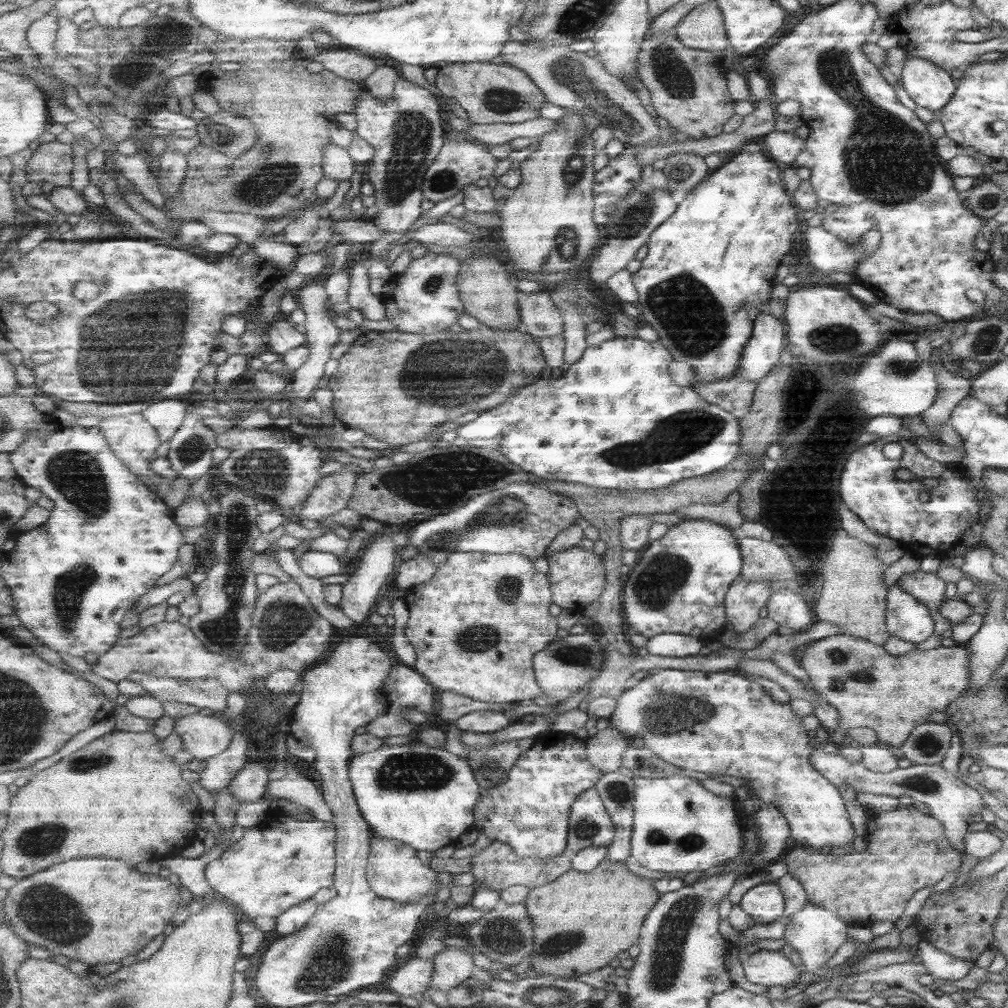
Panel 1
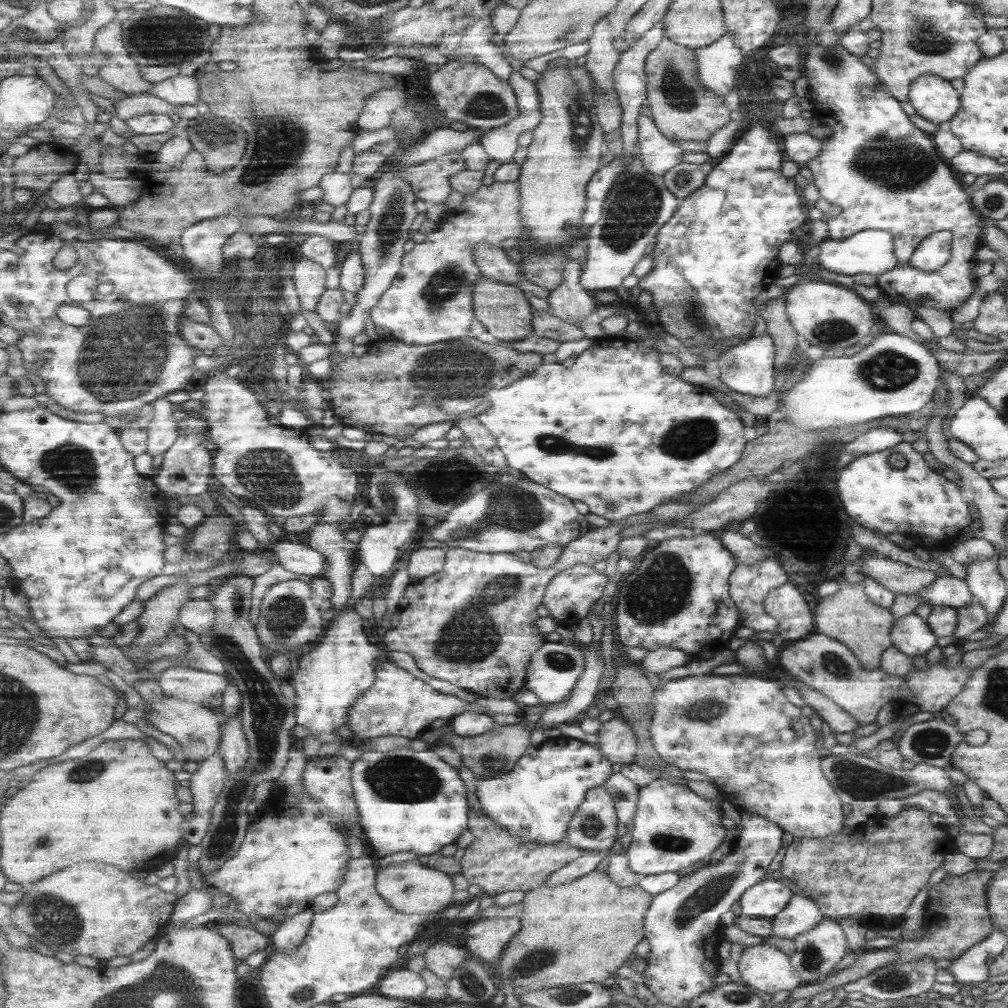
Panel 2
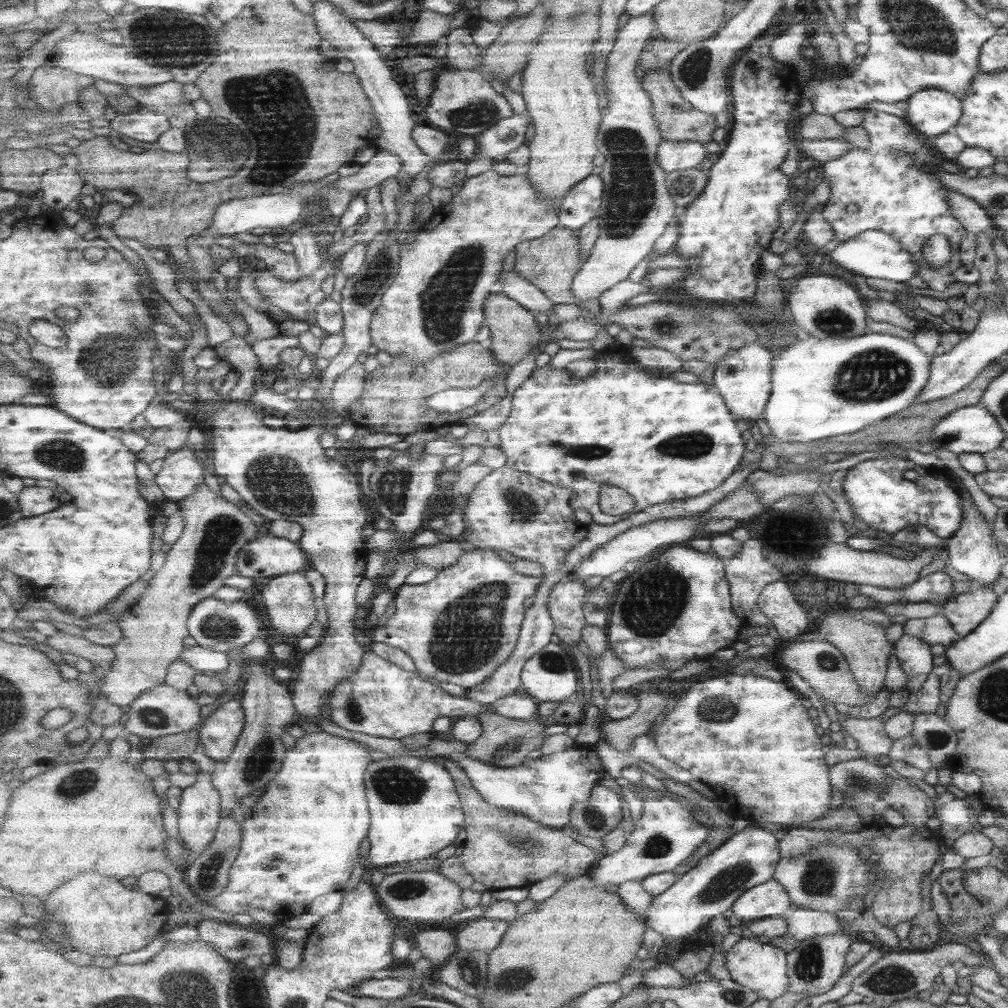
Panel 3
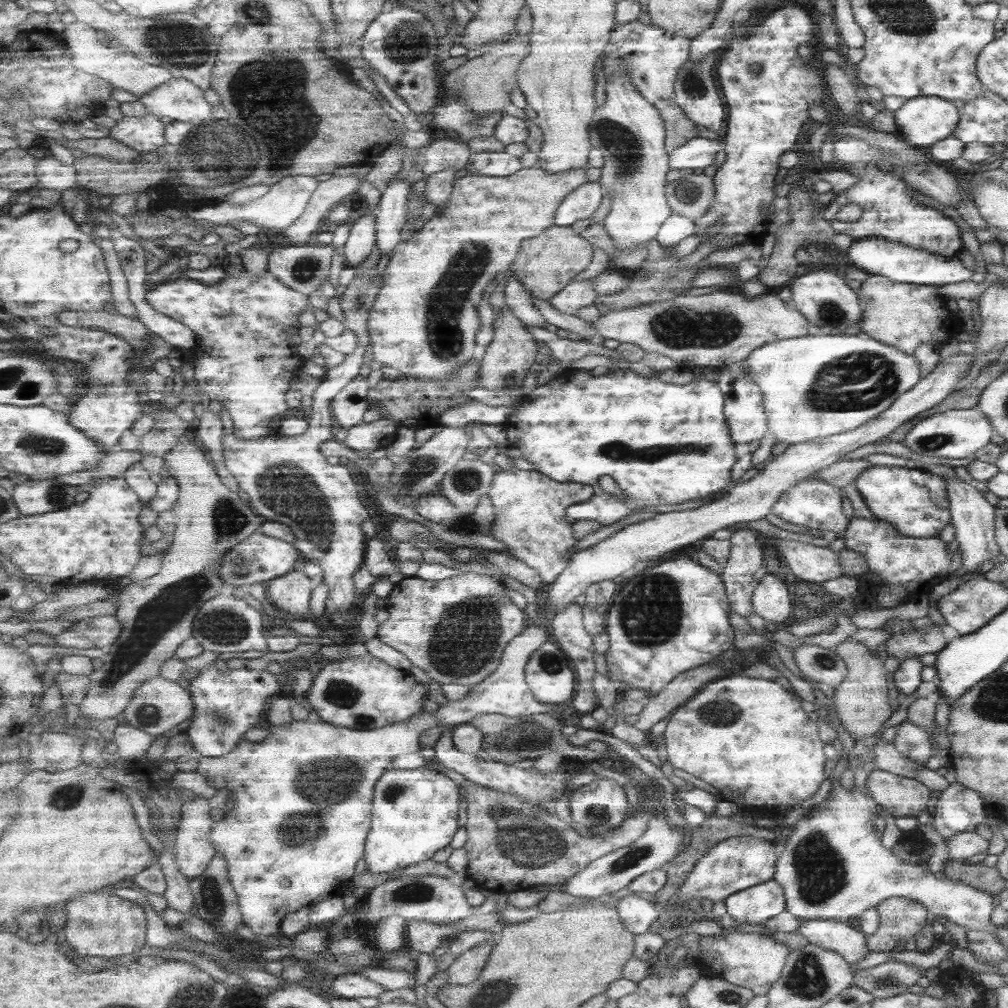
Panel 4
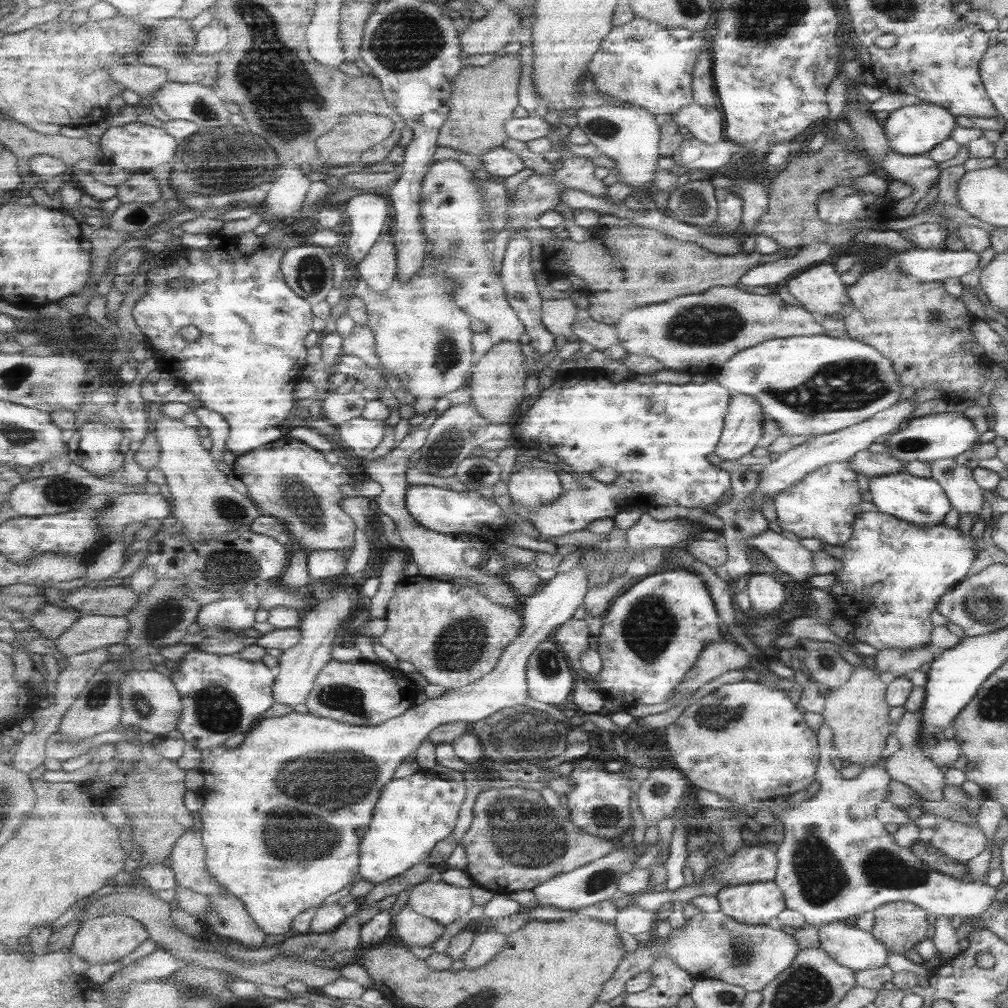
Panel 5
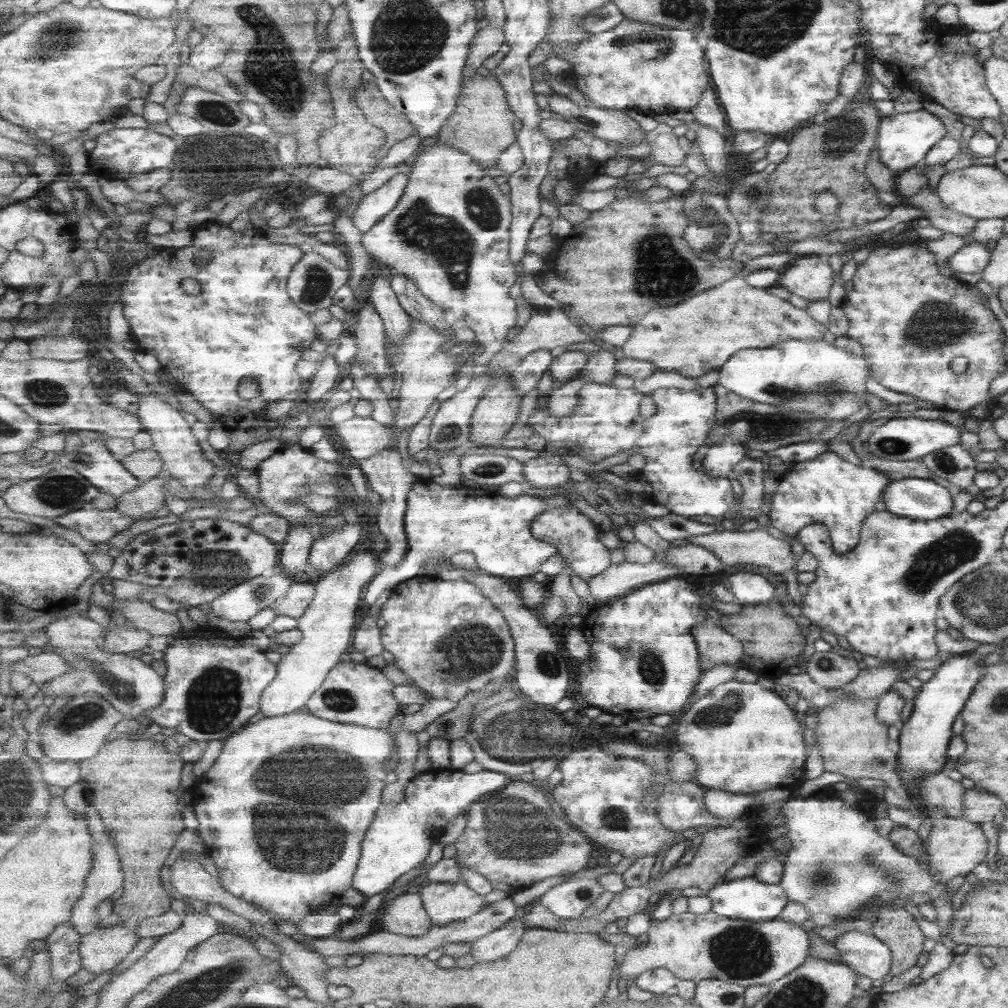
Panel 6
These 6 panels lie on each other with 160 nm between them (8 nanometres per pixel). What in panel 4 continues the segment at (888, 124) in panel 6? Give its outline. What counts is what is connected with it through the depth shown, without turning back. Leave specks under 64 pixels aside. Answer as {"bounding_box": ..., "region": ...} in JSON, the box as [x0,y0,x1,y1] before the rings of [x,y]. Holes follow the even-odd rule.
{"bounding_box":[893,96,959,150],"region":[[[918,96],[903,101],[903,104],[894,111],[896,130],[893,134],[895,134],[897,138],[903,139],[910,147],[925,150],[930,144],[951,136],[953,129],[956,127],[957,121],[959,120],[958,116],[958,110],[951,101],[936,96]]]}

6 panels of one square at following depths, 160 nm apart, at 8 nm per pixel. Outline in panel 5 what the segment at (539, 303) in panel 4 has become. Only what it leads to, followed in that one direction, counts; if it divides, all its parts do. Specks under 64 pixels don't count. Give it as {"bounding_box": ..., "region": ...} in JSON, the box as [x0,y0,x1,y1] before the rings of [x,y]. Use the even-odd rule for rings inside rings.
{"bounding_box":[572,318,618,352],"region":[[[593,318],[575,321],[572,334],[577,336],[578,340],[593,345],[599,352],[605,352],[605,348],[618,343],[615,325],[600,323]]]}

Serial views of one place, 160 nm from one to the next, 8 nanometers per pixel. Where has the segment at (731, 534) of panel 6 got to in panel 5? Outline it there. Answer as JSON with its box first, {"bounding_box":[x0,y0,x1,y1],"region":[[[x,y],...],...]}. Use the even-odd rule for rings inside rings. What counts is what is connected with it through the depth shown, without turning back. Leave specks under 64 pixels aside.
{"bounding_box":[749,531,815,581],"region":[[[766,531],[753,537],[749,548],[761,551],[783,572],[799,581],[807,581],[815,575],[813,551],[807,550],[795,540],[789,540],[777,532]]]}

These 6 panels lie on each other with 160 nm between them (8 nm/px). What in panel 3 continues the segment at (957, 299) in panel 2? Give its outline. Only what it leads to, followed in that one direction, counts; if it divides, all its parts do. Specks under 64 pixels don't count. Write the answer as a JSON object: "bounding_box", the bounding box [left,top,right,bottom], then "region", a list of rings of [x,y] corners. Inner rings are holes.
{"bounding_box":[820,108,966,292],"region":[[[864,108],[860,113],[859,126],[865,130],[866,138],[869,138],[867,148],[858,149],[853,144],[849,144],[846,148],[848,151],[844,155],[821,164],[822,180],[829,184],[829,199],[823,205],[820,215],[827,224],[830,224],[834,232],[832,238],[835,238],[838,243],[853,239],[855,235],[861,234],[863,231],[879,231],[892,236],[901,245],[901,248],[908,252],[910,259],[915,263],[916,276],[926,284],[929,290],[943,292],[949,288],[949,284],[955,282],[952,279],[952,272],[959,268],[959,243],[966,230],[951,214],[947,200],[945,200],[947,192],[932,173],[932,168],[936,164],[931,161],[931,153],[922,143],[923,136],[915,132],[905,118]],[[849,204],[857,206],[857,211],[846,213],[845,206]],[[934,234],[945,236],[951,249],[949,262],[939,268],[931,268],[923,260],[921,254],[923,243]]]}

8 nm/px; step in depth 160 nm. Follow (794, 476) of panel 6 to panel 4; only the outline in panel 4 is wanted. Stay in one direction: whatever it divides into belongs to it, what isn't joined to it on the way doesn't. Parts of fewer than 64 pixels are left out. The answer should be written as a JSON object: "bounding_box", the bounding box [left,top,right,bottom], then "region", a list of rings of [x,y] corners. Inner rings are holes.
{"bounding_box":[772,474,849,536],"region":[[[817,474],[788,488],[773,505],[772,513],[789,523],[789,527],[794,530],[825,530],[825,532],[835,532],[838,536],[844,534],[845,524],[849,522],[849,518],[845,518],[841,514],[841,490],[839,490],[839,486],[825,484],[819,480]]]}

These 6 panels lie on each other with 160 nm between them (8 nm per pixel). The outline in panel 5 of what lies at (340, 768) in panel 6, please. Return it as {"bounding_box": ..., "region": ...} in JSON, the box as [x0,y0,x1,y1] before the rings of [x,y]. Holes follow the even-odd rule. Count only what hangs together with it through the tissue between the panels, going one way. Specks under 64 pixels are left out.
{"bounding_box":[199,562,590,935],"region":[[[579,562],[578,565],[570,571],[558,573],[555,578],[544,583],[538,593],[523,598],[523,606],[521,613],[523,617],[523,628],[521,634],[515,638],[514,642],[506,648],[501,655],[499,664],[494,668],[494,672],[485,676],[483,679],[477,680],[473,684],[461,687],[439,697],[427,698],[421,704],[411,707],[404,715],[396,716],[394,719],[388,720],[383,724],[368,727],[363,725],[347,724],[346,721],[331,720],[327,717],[315,716],[309,712],[299,713],[291,711],[286,715],[279,717],[271,717],[262,719],[261,722],[247,733],[243,743],[232,749],[227,749],[218,755],[209,755],[203,757],[200,770],[204,772],[206,783],[203,790],[204,805],[199,811],[202,822],[202,841],[206,846],[206,865],[210,870],[211,876],[219,882],[224,890],[229,890],[231,894],[235,894],[251,914],[251,917],[257,922],[259,928],[265,932],[265,935],[284,935],[292,930],[292,922],[299,914],[306,912],[309,908],[322,907],[323,902],[331,896],[341,892],[343,888],[347,888],[349,884],[353,886],[360,878],[360,848],[364,836],[370,830],[370,824],[374,818],[376,804],[378,803],[381,791],[386,784],[389,784],[395,776],[397,766],[403,764],[409,755],[416,754],[418,748],[422,746],[425,740],[429,738],[431,732],[444,724],[453,722],[478,723],[487,719],[496,712],[505,710],[506,708],[515,708],[516,706],[525,706],[527,698],[530,697],[529,685],[527,684],[527,669],[530,662],[530,656],[538,650],[538,646],[546,640],[552,638],[556,629],[575,616],[577,607],[584,604],[586,593],[590,591],[588,564]]]}

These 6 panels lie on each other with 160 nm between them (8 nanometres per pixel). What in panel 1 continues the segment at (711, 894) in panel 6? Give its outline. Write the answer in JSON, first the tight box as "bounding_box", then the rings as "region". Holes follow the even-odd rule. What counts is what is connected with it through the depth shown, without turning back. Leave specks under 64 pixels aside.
{"bounding_box":[740,882,786,925],"region":[[[777,882],[763,883],[746,892],[742,896],[740,906],[757,925],[771,925],[783,917],[786,897]]]}

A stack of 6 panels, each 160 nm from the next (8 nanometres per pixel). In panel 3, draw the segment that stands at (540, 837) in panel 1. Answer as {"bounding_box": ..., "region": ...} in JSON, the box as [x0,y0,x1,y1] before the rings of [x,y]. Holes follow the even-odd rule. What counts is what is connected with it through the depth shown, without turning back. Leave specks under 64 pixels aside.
{"bounding_box":[449,745,607,829],"region":[[[570,745],[563,752],[556,752],[555,754],[542,755],[538,759],[527,759],[523,764],[513,768],[501,768],[493,766],[469,758],[464,753],[451,753],[449,758],[456,760],[470,776],[474,787],[478,789],[481,796],[492,805],[504,808],[505,810],[512,810],[517,814],[522,814],[535,822],[541,823],[543,826],[555,829],[565,829],[565,826],[571,822],[572,809],[581,802],[587,802],[594,792],[594,788],[598,786],[599,780],[607,777],[605,768],[599,760],[599,754],[593,747],[586,747],[584,745]]]}

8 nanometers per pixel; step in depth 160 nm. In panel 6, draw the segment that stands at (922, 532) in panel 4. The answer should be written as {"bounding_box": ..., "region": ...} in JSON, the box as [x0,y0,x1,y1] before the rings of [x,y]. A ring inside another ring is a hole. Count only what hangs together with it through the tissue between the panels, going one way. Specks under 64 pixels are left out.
{"bounding_box":[882,478,953,520],"region":[[[923,478],[889,481],[882,490],[884,509],[911,520],[935,520],[953,512],[949,491]]]}

